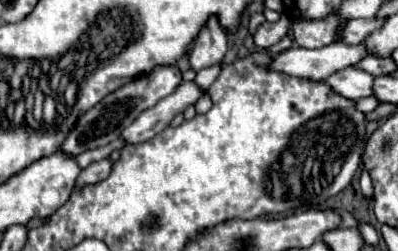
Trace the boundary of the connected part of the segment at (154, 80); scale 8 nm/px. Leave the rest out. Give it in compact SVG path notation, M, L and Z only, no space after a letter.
M155 67L149 75L137 77L129 83L125 83L121 89L109 93L99 105L95 105L93 109L89 109L87 113L83 113L79 117L79 121L75 123L75 127L71 129L71 133L65 137L61 151L67 155L81 155L85 149L97 149L97 147L105 147L111 141L115 141L119 137L119 133L131 123L135 121L135 117L139 117L145 109L153 107L157 101L161 101L163 97L171 95L177 85L181 83L181 73L175 67Z

